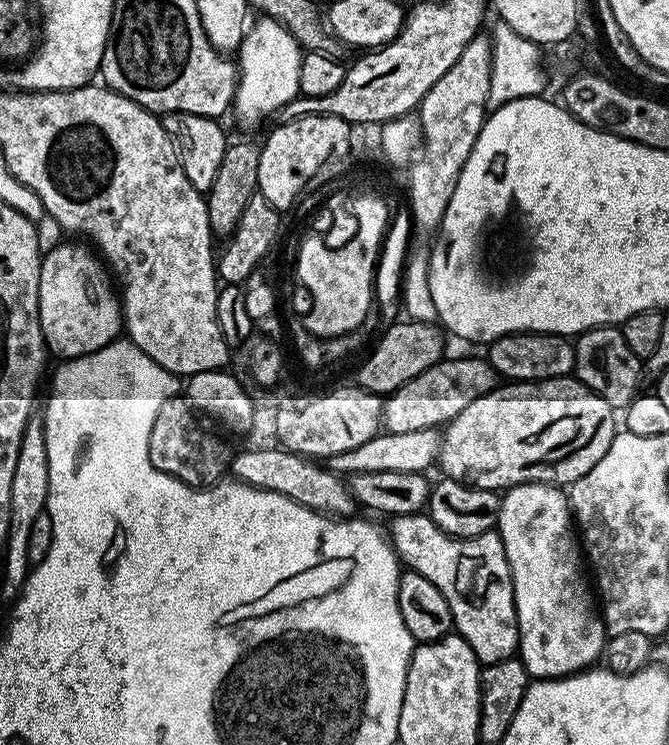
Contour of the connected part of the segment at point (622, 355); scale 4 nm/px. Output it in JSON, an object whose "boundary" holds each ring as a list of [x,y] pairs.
{"boundary":[[[616,326],[589,328],[587,332],[579,333],[575,337],[574,343],[576,345],[576,367],[574,369],[576,379],[581,380],[590,390],[594,390],[594,394],[606,398],[606,402],[610,402],[613,408],[617,410],[627,408],[628,403],[638,394],[639,388],[636,387],[640,384],[642,361],[634,355],[630,350],[630,346],[626,346],[626,338],[623,331]]]}

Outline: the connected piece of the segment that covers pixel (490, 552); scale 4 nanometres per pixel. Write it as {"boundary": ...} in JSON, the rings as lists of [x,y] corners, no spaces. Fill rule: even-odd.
{"boundary":[[[420,512],[393,516],[390,524],[390,543],[401,565],[422,574],[422,578],[442,590],[442,598],[450,605],[453,629],[470,642],[481,665],[513,659],[518,652],[520,627],[516,621],[512,575],[499,531],[461,540],[459,536],[447,536],[427,514]]]}

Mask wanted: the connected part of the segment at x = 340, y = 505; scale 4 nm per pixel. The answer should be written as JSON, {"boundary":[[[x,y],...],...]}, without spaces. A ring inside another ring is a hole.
{"boundary":[[[271,446],[272,448],[252,448],[249,452],[237,451],[232,458],[231,475],[241,484],[249,484],[262,490],[270,490],[274,494],[282,494],[302,506],[312,508],[315,512],[322,512],[325,516],[333,518],[348,518],[353,515],[352,511],[357,511],[358,505],[352,498],[352,489],[335,472],[329,472],[327,467],[320,468],[315,459],[300,456],[296,452],[287,452],[282,447]]]}

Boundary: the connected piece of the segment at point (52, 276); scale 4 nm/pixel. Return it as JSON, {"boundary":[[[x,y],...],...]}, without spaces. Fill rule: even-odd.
{"boundary":[[[60,243],[40,262],[40,325],[44,346],[61,361],[102,350],[121,335],[124,314],[117,289],[101,257],[87,243]]]}

